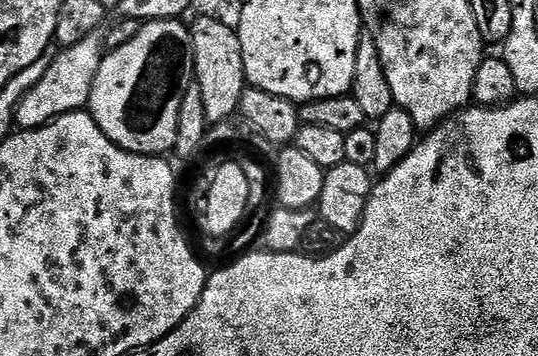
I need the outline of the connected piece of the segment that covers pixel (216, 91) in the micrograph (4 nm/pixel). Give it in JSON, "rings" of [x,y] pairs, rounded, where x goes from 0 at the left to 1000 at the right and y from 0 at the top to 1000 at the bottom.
{"rings":[[[364,48],[353,65],[355,132],[362,171],[361,239],[374,247],[374,284],[381,292],[387,346],[428,343],[444,320],[444,295],[463,233],[455,213],[455,180],[448,169],[448,112],[441,84],[422,79],[409,59]]]}

